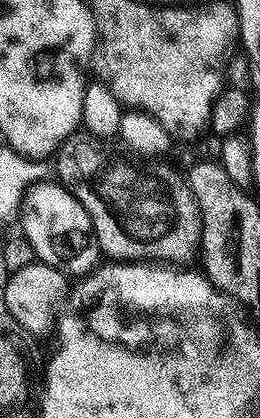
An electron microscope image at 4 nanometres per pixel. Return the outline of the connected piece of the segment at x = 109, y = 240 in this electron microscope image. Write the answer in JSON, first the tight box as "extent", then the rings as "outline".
{"extent":[55,134,200,266],"outline":[[[73,134],[55,153],[56,176],[72,197],[90,214],[92,229],[101,253],[112,262],[163,262],[168,266],[187,265],[200,247],[200,211],[185,177],[180,176],[168,162],[134,162],[128,154],[119,156],[107,140],[98,140],[87,134]]]}

